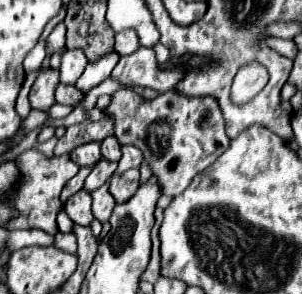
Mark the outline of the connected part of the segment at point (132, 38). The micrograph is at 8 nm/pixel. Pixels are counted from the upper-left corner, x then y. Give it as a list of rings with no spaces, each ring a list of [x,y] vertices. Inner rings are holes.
[[[133,29],[129,31],[121,31],[121,33],[115,33],[115,51],[119,55],[131,55],[139,49],[139,37],[135,35]]]

